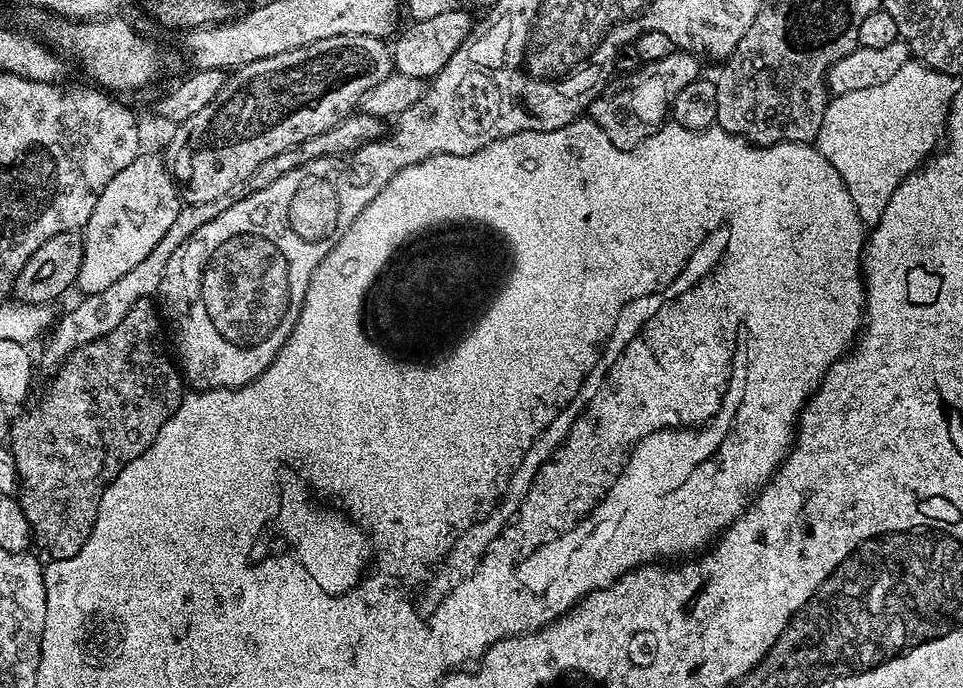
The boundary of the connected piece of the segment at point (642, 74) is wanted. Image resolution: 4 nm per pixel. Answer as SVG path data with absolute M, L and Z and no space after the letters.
M673 50L666 58L641 63L637 72L609 79L588 105L587 115L606 133L615 148L637 148L669 119L678 90L682 90L682 86L690 86L690 82L701 75L700 64L701 61L691 52L679 50Z

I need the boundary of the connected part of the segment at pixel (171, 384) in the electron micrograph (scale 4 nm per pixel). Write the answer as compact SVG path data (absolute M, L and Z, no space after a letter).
M151 299L140 300L110 334L74 349L55 369L56 377L49 382L36 408L11 421L10 451L17 468L20 509L26 514L35 547L40 547L48 560L74 558L86 546L95 533L98 510L105 490L112 487L112 479L152 447L160 428L166 426L185 395L185 381L162 335L161 313L152 303Z

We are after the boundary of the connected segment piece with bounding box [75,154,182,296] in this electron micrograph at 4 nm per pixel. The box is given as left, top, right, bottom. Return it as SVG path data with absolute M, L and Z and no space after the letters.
M141 154L126 170L118 170L102 190L90 218L84 223L82 235L82 270L75 282L84 296L93 296L106 286L114 286L122 274L130 274L150 250L158 245L162 236L173 225L182 207L178 185L159 155Z

